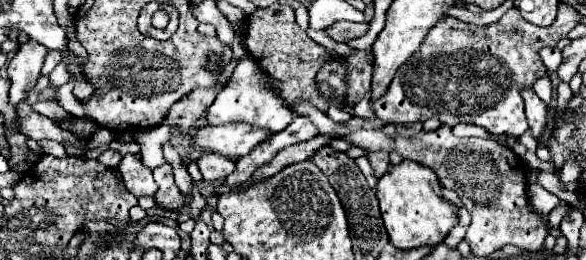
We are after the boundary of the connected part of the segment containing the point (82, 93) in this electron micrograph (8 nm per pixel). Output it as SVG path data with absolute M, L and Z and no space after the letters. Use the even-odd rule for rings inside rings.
M79 71L77 83L75 83L75 89L73 89L73 95L75 95L77 99L87 99L91 93L93 93L93 87L85 81L85 75Z

